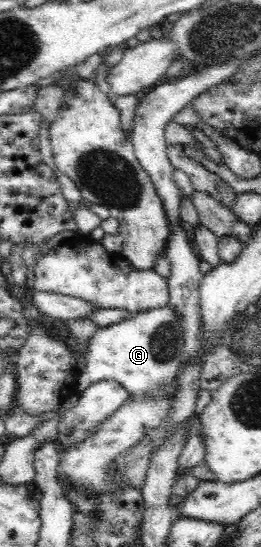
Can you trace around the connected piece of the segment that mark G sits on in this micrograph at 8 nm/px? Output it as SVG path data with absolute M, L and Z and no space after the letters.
M169 303L146 311L136 311L119 322L97 327L94 334L85 341L87 363L77 376L75 390L84 392L90 383L106 379L117 381L129 394L158 386L159 380L168 383L180 367L184 351L183 337L179 311Z

